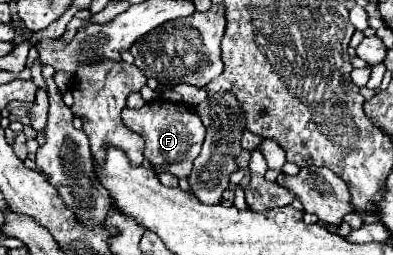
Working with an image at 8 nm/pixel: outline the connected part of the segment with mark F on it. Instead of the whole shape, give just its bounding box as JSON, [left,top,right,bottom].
[122,101,206,177]

